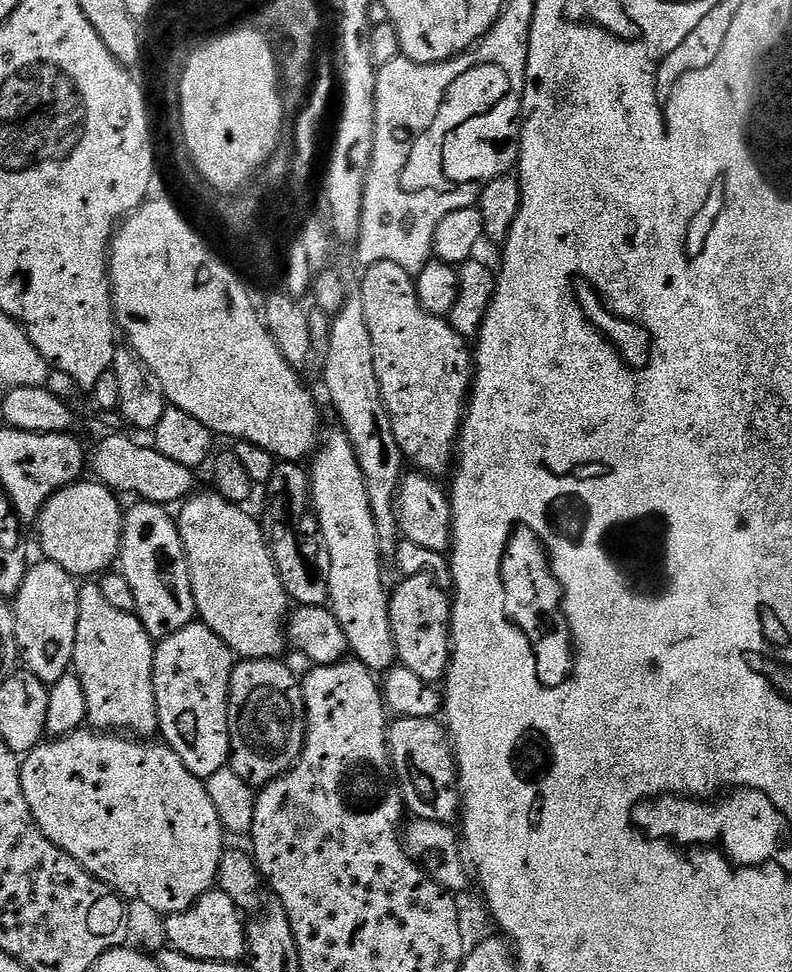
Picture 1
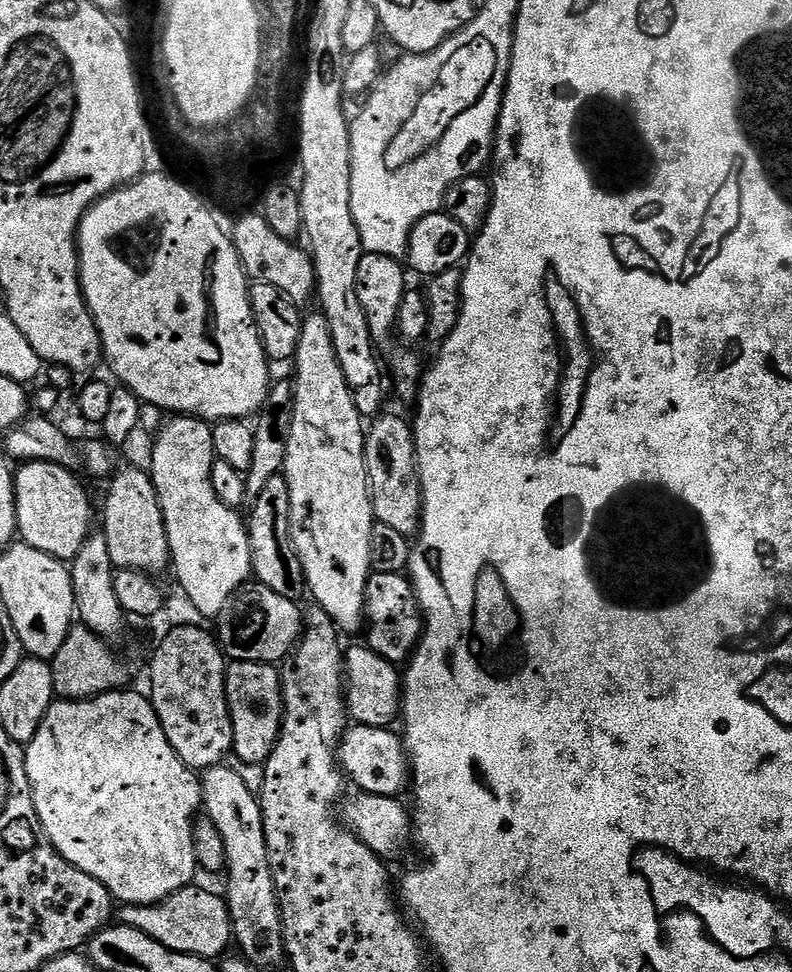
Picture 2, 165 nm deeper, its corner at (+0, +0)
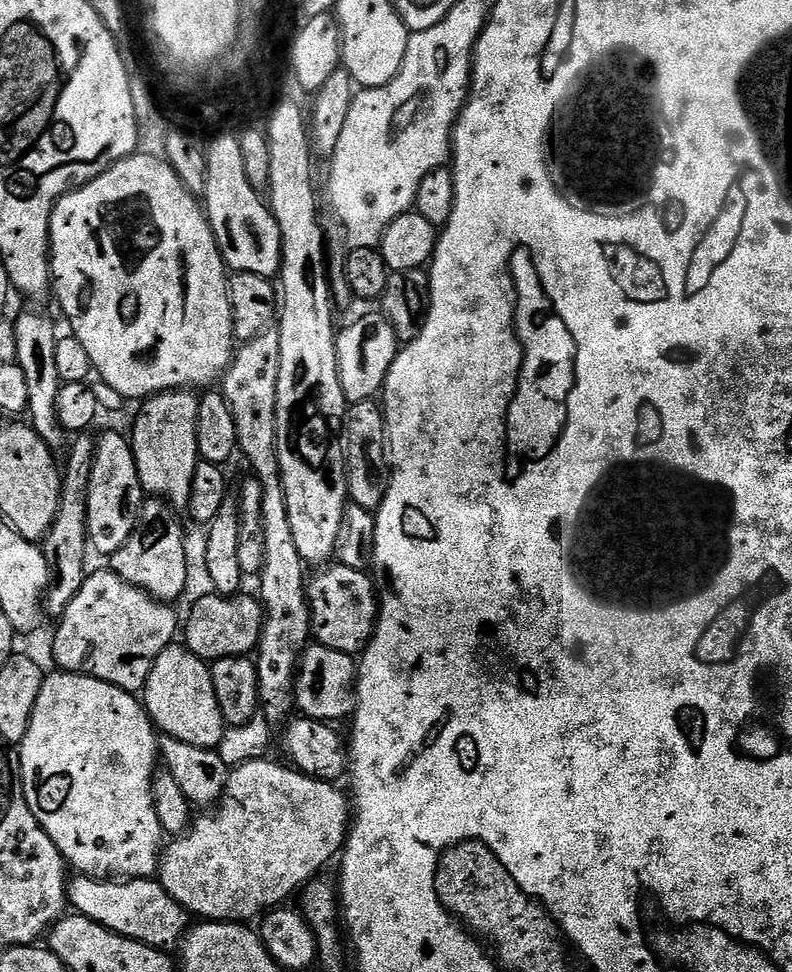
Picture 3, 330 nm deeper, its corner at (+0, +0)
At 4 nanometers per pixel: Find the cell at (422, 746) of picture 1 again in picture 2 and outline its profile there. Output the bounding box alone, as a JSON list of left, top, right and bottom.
[338,723,410,797]

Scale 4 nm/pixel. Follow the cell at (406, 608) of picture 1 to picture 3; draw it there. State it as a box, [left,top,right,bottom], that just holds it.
[308,562,382,657]

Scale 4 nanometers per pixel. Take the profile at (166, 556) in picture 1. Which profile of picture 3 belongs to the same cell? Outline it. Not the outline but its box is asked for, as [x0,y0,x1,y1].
[88,432,146,558]

